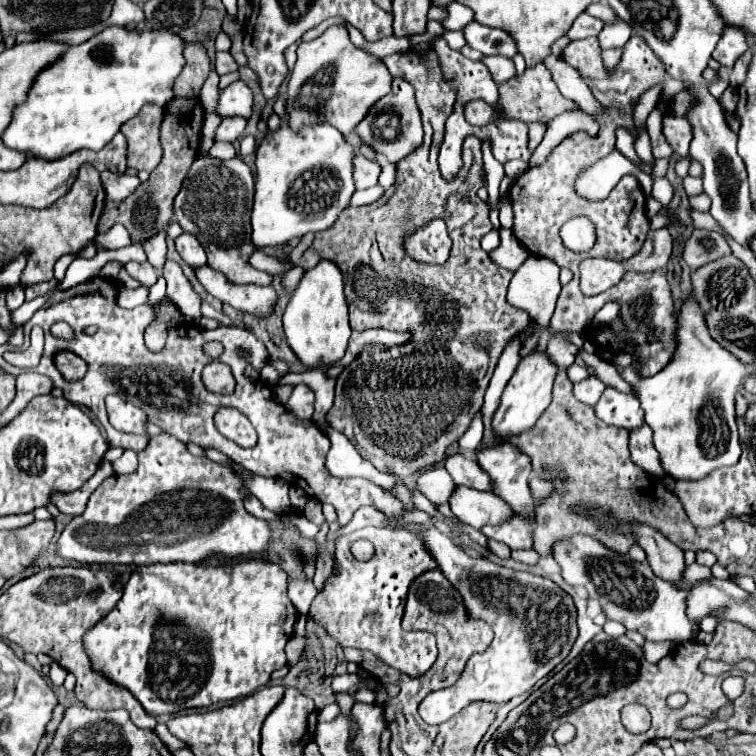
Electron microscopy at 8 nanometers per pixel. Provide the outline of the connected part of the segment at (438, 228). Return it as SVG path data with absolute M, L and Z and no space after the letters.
M434 219L424 227L416 229L414 233L408 233L402 245L412 259L422 263L442 265L450 255L452 239L446 231L446 223L440 219Z

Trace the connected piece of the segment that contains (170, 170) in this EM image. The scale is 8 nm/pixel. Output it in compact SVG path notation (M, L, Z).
M174 99L168 109L164 111L164 121L162 121L162 131L160 131L160 143L164 149L162 161L160 165L150 173L150 179L146 183L140 185L140 189L136 189L136 193L132 193L132 197L128 197L128 201L122 203L106 203L100 223L98 223L98 231L106 233L114 223L122 223L130 235L132 241L140 243L152 235L156 235L158 231L166 229L166 225L172 219L172 201L176 197L176 193L180 191L184 173L188 173L188 165L200 157L198 153L198 143L200 143L200 129L202 129L202 121L204 121L204 113L202 113L202 105L198 99L188 101L188 99Z

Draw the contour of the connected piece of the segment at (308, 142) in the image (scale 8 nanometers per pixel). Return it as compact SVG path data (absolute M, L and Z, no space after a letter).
M282 121L280 131L262 139L256 149L256 195L252 209L252 243L256 249L288 243L310 231L324 231L348 207L354 193L354 147L332 127L314 125L292 133Z

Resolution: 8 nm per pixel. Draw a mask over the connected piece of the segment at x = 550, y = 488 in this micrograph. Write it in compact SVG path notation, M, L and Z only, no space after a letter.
M538 477L530 479L530 489L532 489L534 499L546 499L556 491L556 487L550 481L544 481L544 479L538 479Z

